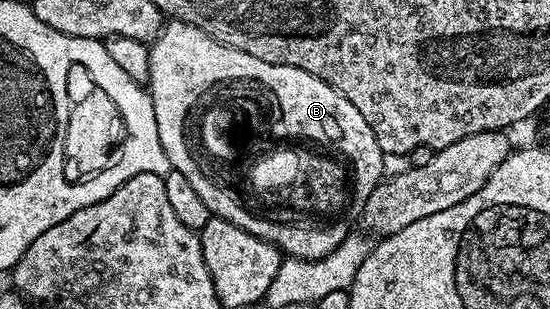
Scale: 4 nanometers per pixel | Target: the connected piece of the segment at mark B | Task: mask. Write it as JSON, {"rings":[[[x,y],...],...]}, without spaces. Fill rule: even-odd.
{"rings":[[[170,19],[162,27],[161,35],[152,41],[147,91],[153,99],[159,142],[167,154],[170,169],[191,182],[199,198],[207,202],[212,215],[221,216],[274,244],[286,257],[322,259],[344,242],[350,232],[345,229],[345,224],[317,228],[317,224],[309,224],[305,216],[297,216],[297,212],[289,212],[289,208],[273,208],[277,188],[285,184],[285,180],[277,180],[274,173],[277,156],[281,156],[278,142],[301,140],[305,136],[314,136],[315,140],[337,140],[337,148],[345,148],[349,156],[357,156],[353,164],[357,164],[357,208],[360,211],[367,198],[371,198],[371,190],[375,190],[383,179],[382,150],[379,142],[375,142],[375,133],[371,126],[367,126],[363,114],[359,114],[343,94],[315,78],[315,74],[307,74],[307,70],[251,58],[251,54],[235,50],[181,20]]]}

